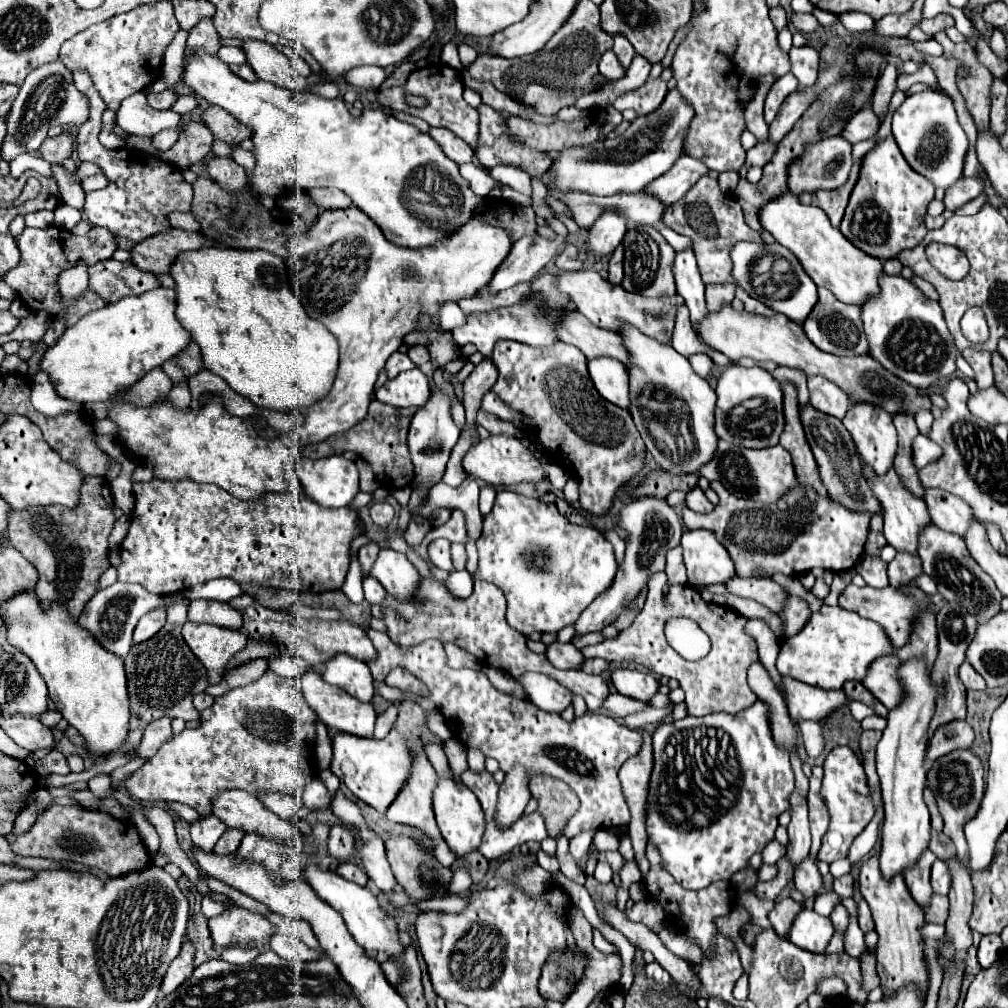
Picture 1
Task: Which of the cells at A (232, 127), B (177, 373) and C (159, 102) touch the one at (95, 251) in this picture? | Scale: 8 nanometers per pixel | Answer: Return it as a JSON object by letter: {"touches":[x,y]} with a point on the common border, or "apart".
{"A":"apart","B":"apart","C":"apart"}

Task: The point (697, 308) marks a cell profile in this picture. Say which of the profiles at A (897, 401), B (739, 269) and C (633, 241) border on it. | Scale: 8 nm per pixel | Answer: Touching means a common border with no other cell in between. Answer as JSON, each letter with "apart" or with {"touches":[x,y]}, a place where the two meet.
{"A":{"touches":[702,318]},"B":"apart","C":{"touches":[673,273]}}

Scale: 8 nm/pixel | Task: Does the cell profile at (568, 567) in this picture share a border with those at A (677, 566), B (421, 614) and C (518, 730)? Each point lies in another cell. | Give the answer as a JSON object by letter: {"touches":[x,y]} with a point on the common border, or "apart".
{"A":"apart","B":{"touches":[506,605]},"C":"apart"}

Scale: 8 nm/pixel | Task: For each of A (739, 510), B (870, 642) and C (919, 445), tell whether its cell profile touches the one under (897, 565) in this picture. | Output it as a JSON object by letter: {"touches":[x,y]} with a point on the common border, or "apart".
{"A":"apart","B":"apart","C":"apart"}

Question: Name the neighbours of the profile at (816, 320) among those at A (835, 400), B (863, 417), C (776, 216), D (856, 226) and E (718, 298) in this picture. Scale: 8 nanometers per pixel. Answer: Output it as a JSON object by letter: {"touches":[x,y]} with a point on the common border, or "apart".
{"A":"apart","B":"apart","C":{"touches":[837,297]},"D":"apart","E":"apart"}

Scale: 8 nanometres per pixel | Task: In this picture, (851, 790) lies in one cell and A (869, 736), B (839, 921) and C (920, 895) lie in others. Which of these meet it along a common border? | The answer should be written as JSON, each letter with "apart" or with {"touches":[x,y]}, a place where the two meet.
{"A":{"touches":[864,769]},"B":"apart","C":"apart"}

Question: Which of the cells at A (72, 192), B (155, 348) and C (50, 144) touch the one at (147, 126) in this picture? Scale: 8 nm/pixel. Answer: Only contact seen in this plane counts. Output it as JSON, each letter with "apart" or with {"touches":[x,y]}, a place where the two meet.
{"A":"apart","B":"apart","C":"apart"}

